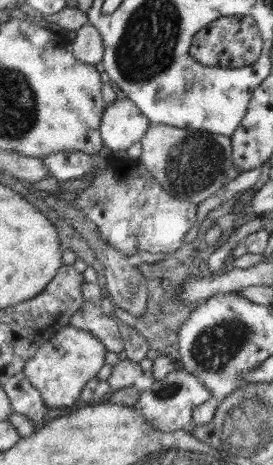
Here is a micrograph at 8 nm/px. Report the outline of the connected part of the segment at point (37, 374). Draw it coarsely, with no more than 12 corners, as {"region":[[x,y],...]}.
{"region":[[67,325],[25,365],[47,407],[71,407],[106,363],[103,343]]}

